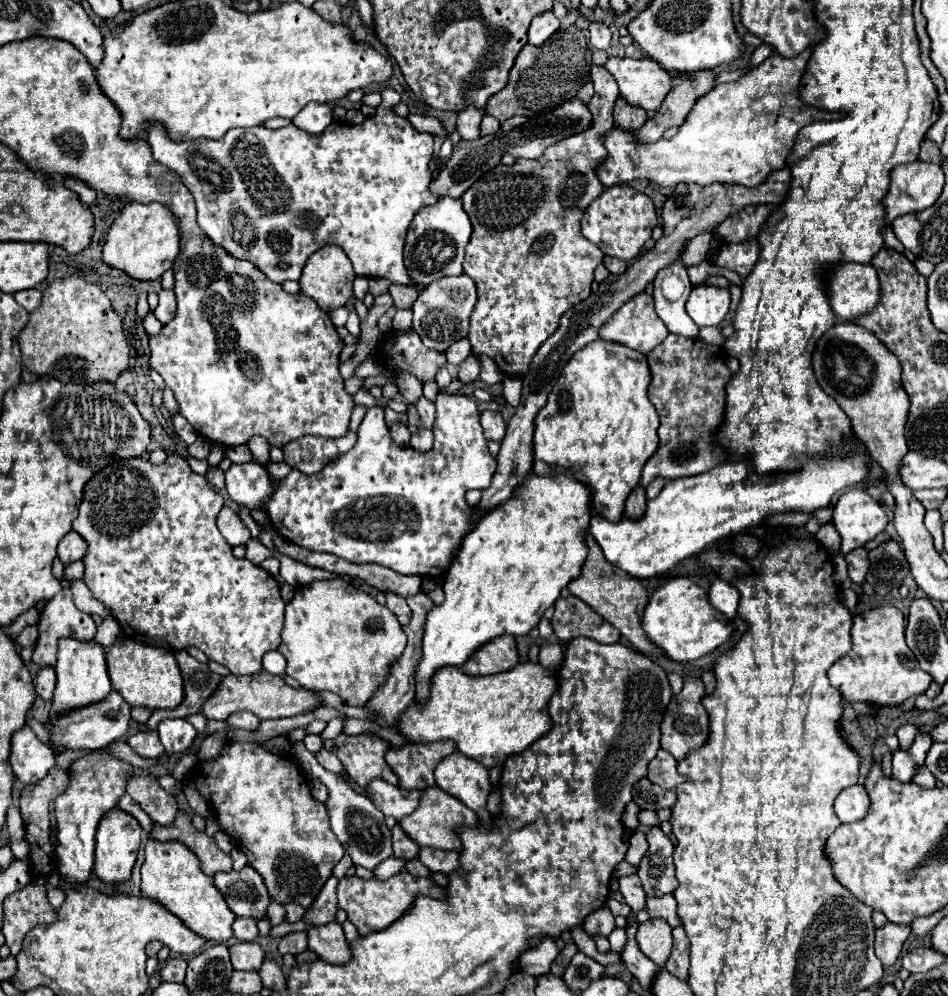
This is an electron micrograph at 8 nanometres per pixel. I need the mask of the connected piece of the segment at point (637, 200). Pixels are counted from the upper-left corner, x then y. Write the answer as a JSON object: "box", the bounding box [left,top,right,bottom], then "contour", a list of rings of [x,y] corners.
{"box":[581,184,657,260],"contour":[[[627,184],[605,188],[605,192],[589,204],[581,220],[583,236],[599,246],[607,256],[615,256],[621,260],[635,260],[643,252],[645,242],[651,238],[655,226],[657,214],[651,198]]]}

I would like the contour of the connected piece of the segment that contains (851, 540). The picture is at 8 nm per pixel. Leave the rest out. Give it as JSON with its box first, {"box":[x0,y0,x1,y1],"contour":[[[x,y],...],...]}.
{"box":[833,488,889,554],"contour":[[[851,488],[837,500],[833,522],[841,534],[841,552],[847,554],[883,532],[889,518],[883,506],[863,488]]]}

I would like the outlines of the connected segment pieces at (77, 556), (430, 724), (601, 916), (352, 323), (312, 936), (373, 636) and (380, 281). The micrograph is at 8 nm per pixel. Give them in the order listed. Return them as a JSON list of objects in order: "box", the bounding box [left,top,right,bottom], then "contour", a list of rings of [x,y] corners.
[{"box":[57,532,87,566],"contour":[[[69,532],[61,538],[59,548],[57,548],[57,556],[63,562],[63,566],[69,566],[75,560],[81,560],[81,556],[87,552],[87,544],[85,540],[77,534],[77,532]]]},{"box":[397,664,557,768],"contour":[[[517,664],[493,676],[467,676],[459,668],[441,668],[433,676],[433,692],[425,708],[411,704],[397,722],[411,742],[455,740],[459,752],[473,756],[487,768],[501,766],[511,754],[519,754],[529,744],[551,730],[549,700],[557,690],[557,676],[541,664]]]},{"box":[583,906,615,936],"contour":[[[601,906],[597,912],[591,912],[585,922],[583,922],[583,928],[593,936],[593,934],[603,934],[603,936],[609,936],[615,928],[615,920],[613,920],[613,914],[609,910],[609,906]]]},{"box":[345,300,361,340],"contour":[[[351,300],[351,304],[347,304],[345,308],[349,308],[351,310],[351,316],[349,316],[349,320],[347,320],[347,330],[351,332],[351,336],[355,336],[357,340],[359,340],[359,334],[361,334],[361,330],[359,330],[359,316],[357,316],[357,312],[355,312],[355,306],[353,306],[353,300]]]},{"box":[309,924,351,964],"contour":[[[327,924],[309,930],[309,948],[329,964],[345,964],[351,960],[351,948],[339,924]]]},{"box":[279,578,407,706],"contour":[[[341,578],[315,580],[313,584],[297,588],[293,600],[285,608],[281,638],[279,652],[287,660],[287,676],[295,678],[305,688],[335,692],[349,706],[365,704],[365,700],[369,700],[369,696],[373,696],[373,692],[385,684],[393,662],[399,660],[407,644],[407,636],[397,616],[387,606],[381,606],[371,594],[357,590],[353,584]]]},{"box":[369,278,391,296],"contour":[[[369,278],[369,292],[373,296],[379,296],[379,294],[387,292],[389,286],[391,286],[391,280],[387,280],[387,278]]]}]

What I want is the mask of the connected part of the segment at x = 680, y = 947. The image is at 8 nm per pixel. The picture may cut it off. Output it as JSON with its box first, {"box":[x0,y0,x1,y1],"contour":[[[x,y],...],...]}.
{"box":[665,926,689,980],"contour":[[[683,926],[673,928],[673,952],[665,964],[665,968],[677,976],[679,980],[687,980],[687,972],[689,972],[689,940],[687,934],[683,930]]]}

